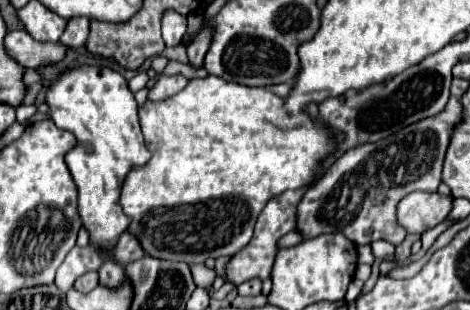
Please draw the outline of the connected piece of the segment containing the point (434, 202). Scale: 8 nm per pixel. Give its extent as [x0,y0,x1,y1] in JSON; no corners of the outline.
[398,191,454,235]

